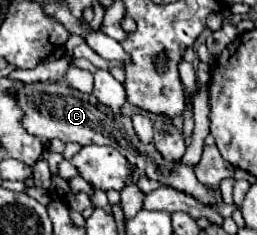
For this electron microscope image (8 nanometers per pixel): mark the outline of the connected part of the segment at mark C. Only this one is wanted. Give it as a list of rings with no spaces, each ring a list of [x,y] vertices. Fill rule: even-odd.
[[[34,82],[34,84],[28,84],[24,90],[20,90],[18,98],[20,98],[20,108],[24,110],[24,128],[30,134],[38,136],[40,140],[46,142],[46,140],[52,140],[52,138],[60,138],[64,142],[78,142],[82,146],[88,146],[88,144],[112,146],[124,158],[128,158],[130,166],[138,168],[142,176],[146,176],[150,180],[156,180],[162,186],[184,192],[184,194],[196,198],[204,206],[216,206],[218,202],[222,202],[220,188],[204,186],[196,178],[194,166],[184,164],[180,160],[176,160],[176,162],[164,160],[154,144],[144,144],[136,136],[130,116],[124,116],[120,112],[114,112],[110,106],[100,104],[94,94],[78,92],[78,90],[74,90],[66,84]]]

